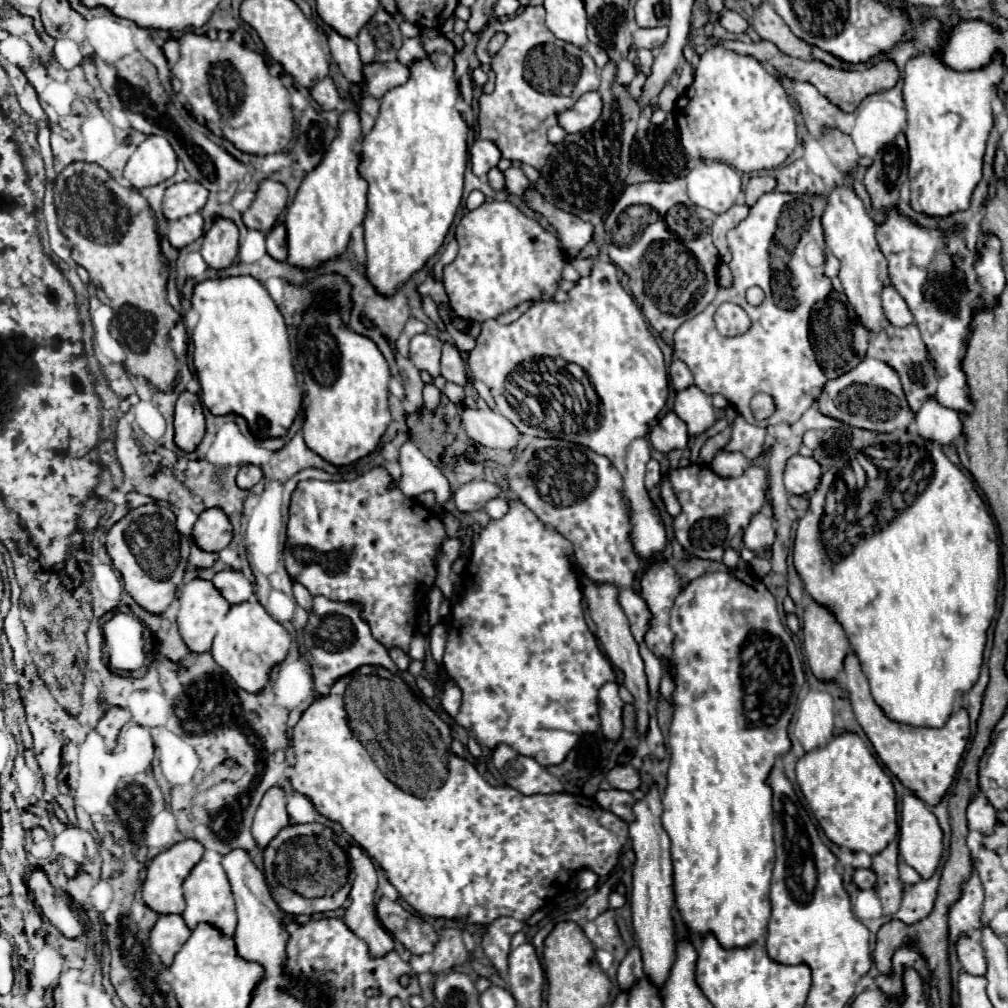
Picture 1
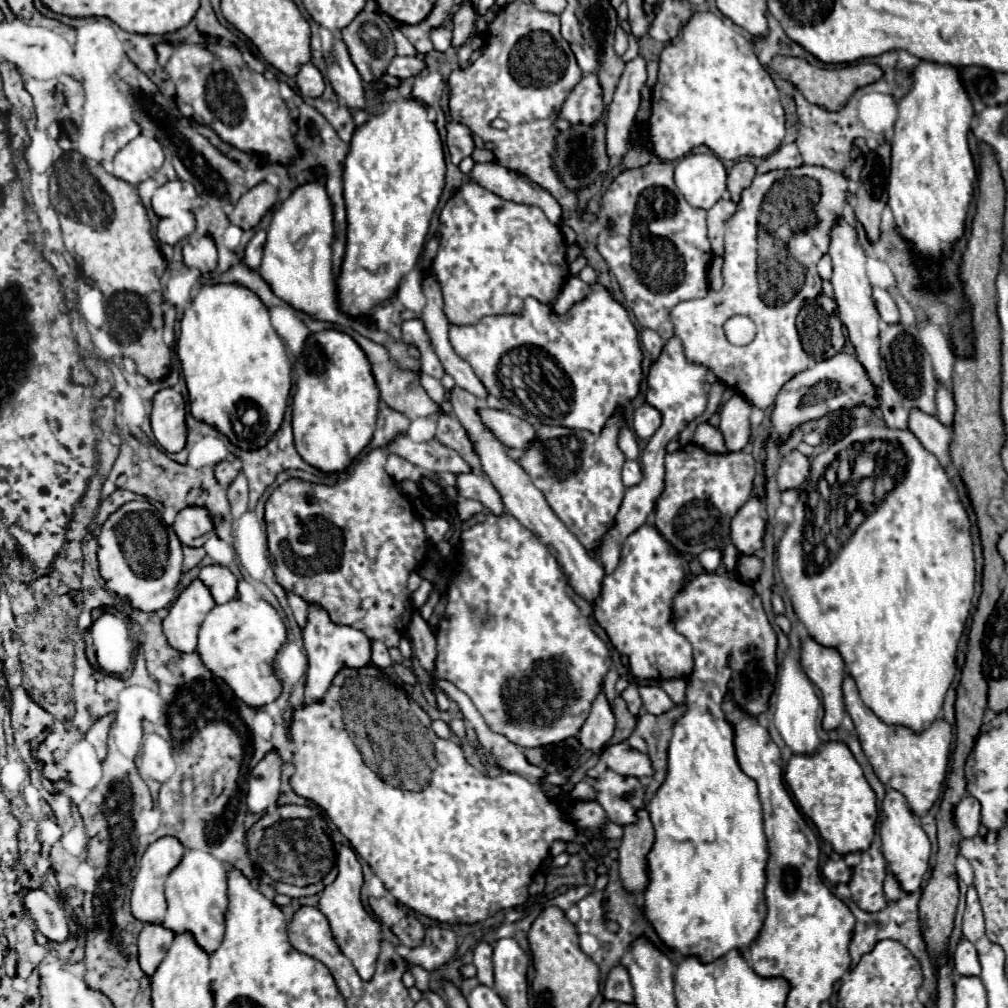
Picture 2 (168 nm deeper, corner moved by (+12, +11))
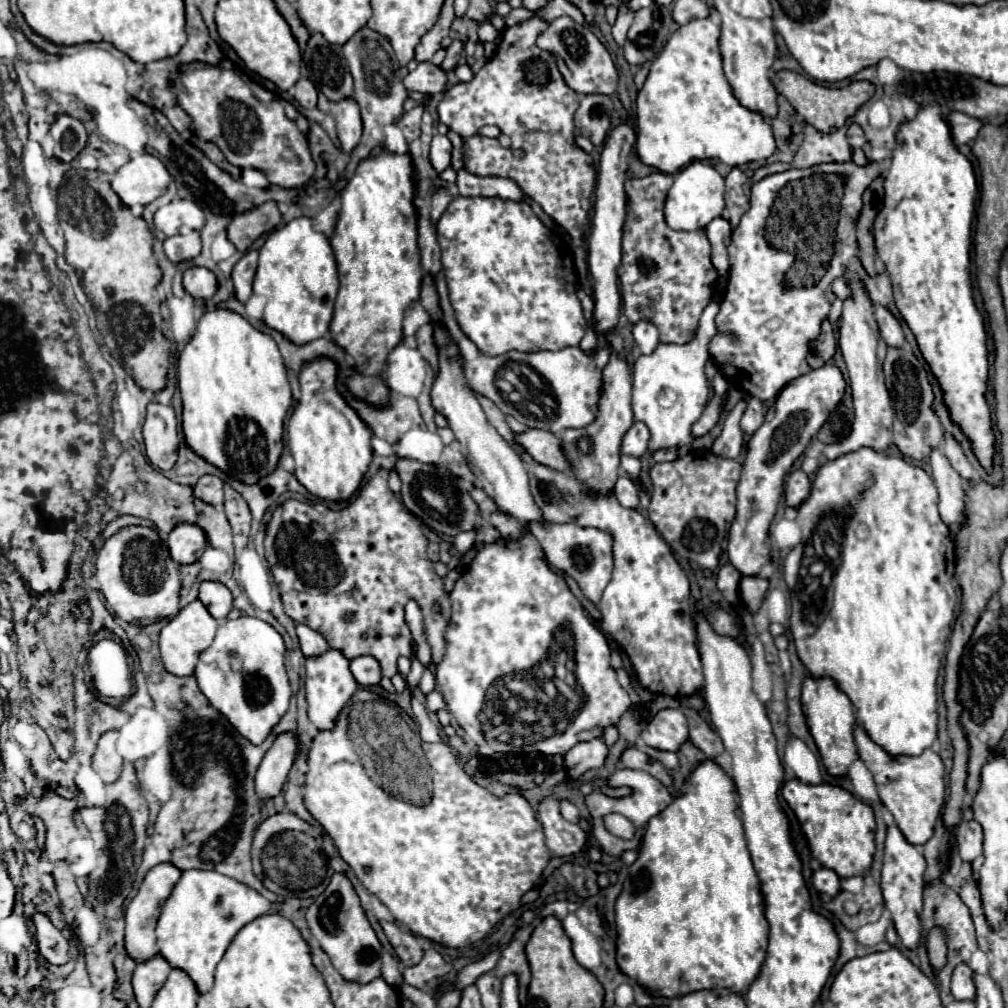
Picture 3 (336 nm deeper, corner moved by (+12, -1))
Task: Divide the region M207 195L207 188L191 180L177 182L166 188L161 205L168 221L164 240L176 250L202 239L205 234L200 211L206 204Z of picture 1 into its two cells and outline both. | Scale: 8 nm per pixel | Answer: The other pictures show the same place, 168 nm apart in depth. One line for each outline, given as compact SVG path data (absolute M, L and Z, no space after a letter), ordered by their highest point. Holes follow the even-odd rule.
M187 180L171 184L166 188L161 205L167 221L173 221L190 214L200 213L207 200L207 188Z
M194 213L178 220L168 221L164 240L170 242L176 250L180 250L195 240L202 239L203 234L205 234L203 217L200 213Z

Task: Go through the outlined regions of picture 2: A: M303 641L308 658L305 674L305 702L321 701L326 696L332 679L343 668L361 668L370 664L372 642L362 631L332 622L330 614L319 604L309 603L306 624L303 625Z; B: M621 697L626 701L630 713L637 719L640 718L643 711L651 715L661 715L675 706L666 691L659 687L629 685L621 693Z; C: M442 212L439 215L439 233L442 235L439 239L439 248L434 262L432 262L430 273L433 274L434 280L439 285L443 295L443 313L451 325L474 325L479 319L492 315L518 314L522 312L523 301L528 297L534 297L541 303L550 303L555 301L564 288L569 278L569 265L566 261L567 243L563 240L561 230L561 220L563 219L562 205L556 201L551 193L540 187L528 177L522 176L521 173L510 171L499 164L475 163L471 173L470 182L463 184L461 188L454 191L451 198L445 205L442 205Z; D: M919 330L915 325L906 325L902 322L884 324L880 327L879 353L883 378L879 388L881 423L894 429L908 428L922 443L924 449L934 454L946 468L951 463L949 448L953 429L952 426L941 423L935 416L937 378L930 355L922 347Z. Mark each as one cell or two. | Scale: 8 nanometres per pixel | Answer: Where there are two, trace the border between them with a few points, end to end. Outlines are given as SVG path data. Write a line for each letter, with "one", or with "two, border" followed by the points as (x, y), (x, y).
A: one
B: two, border (635, 685), (640, 698), (644, 710)
C: two, border (470, 180), (474, 180), (508, 200), (537, 206), (552, 223), (560, 225)
D: two, border (934, 414), (914, 406), (908, 413), (907, 427)

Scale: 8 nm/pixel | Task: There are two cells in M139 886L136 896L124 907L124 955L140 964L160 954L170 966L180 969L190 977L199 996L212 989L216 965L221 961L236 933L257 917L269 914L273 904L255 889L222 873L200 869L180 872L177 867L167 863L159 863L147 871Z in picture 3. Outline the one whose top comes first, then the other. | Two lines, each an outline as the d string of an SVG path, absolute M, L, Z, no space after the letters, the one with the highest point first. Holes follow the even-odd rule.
M159 863L146 872L146 877L138 889L136 896L124 907L125 910L125 954L129 960L134 960L136 964L144 963L159 954L157 947L157 937L155 929L158 918L161 915L163 905L172 894L174 886L180 880L181 872L172 864Z
M200 869L182 871L180 880L164 903L157 921L155 933L159 954L174 969L180 969L186 973L187 977L190 977L190 980L196 985L199 996L205 995L212 989L216 965L221 961L236 933L257 917L269 914L272 904L273 902L260 895L255 889L251 889L248 885L244 885L232 877L222 875L222 873Z

